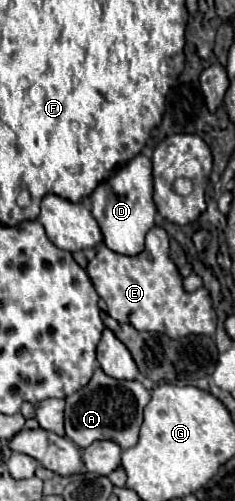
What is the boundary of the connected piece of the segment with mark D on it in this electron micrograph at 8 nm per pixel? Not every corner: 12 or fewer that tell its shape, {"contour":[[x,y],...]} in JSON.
{"contour":[[152,162],[118,164],[90,194],[106,246],[138,254],[154,226]]}

